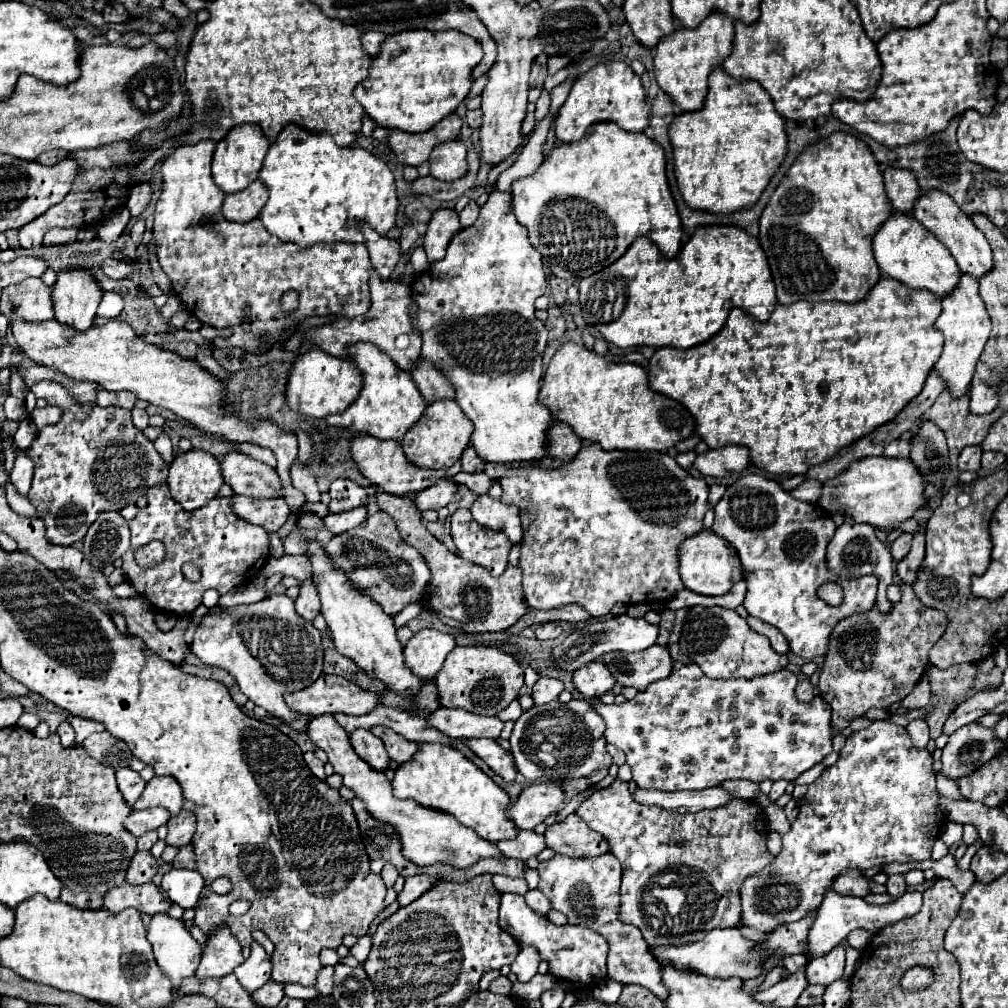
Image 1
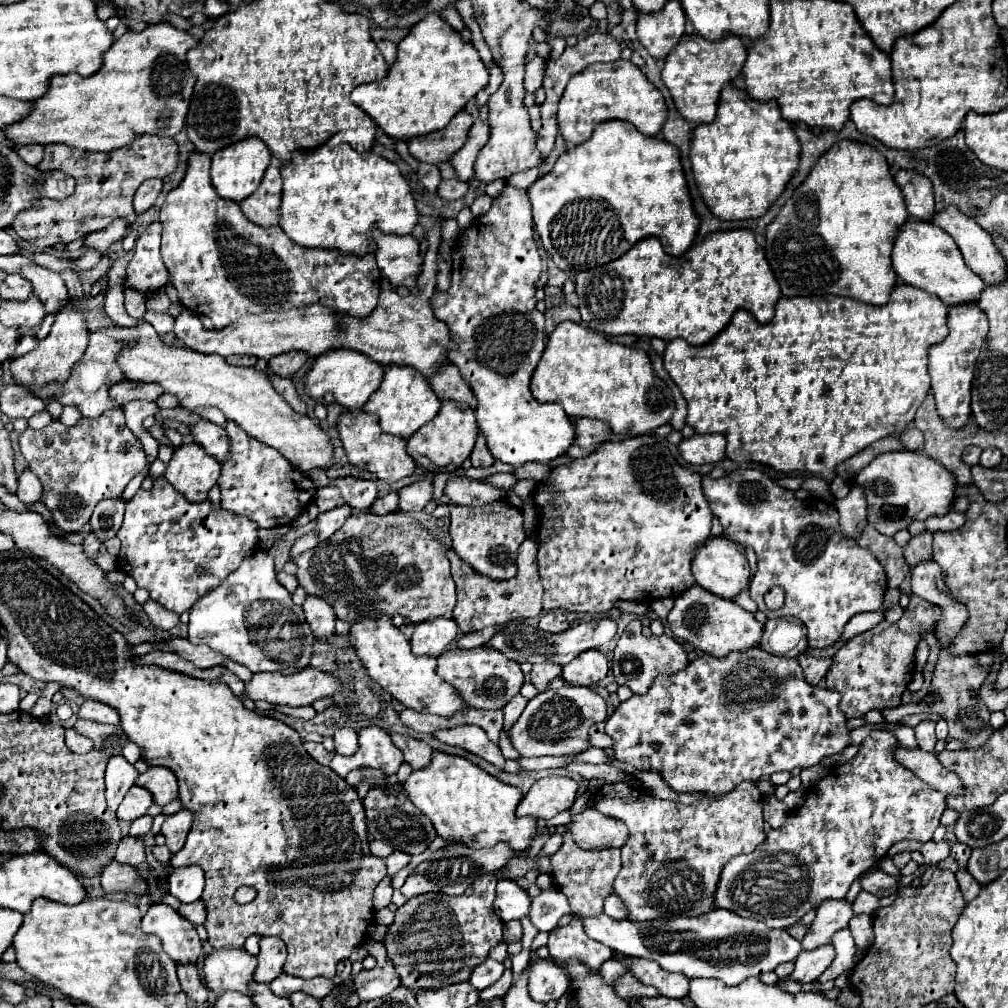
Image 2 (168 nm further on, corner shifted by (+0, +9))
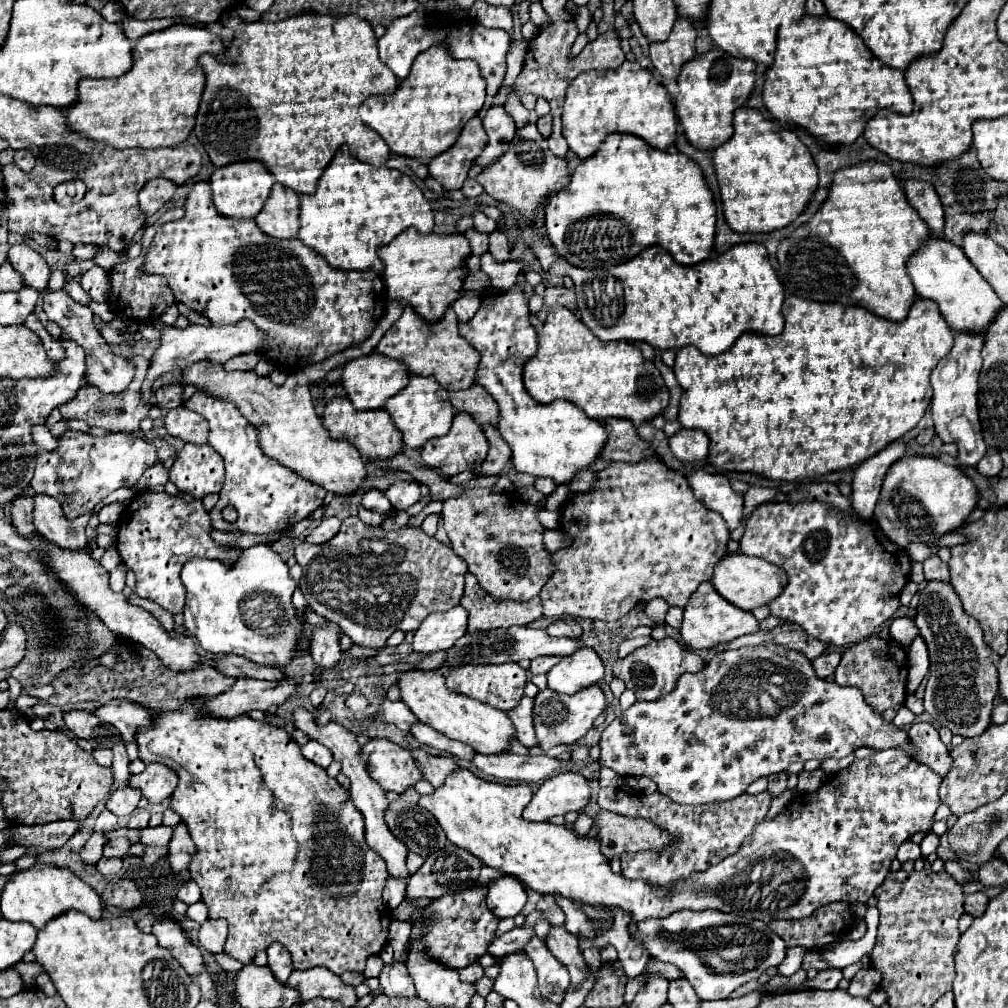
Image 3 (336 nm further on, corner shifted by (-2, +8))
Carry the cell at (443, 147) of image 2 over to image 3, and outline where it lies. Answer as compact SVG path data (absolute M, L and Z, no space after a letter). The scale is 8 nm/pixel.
M473 117L465 125L457 143L449 151L429 161L427 167L431 177L437 179L445 189L451 189L451 191L461 189L471 169L471 161L479 157L479 153L483 151L483 145L487 145L487 133L483 129L483 121L479 117Z

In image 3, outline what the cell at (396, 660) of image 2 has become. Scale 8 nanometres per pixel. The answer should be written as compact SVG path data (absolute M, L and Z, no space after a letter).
M407 669L399 673L399 689L403 701L409 705L409 709L415 713L415 717L421 723L431 725L439 733L447 735L449 739L457 739L461 743L471 745L477 753L483 755L505 753L509 751L511 741L515 739L515 727L505 711L499 711L487 703L449 691L445 687L445 677L439 675L437 671Z

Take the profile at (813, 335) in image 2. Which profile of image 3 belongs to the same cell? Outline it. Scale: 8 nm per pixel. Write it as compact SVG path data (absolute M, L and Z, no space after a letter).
M787 297L783 303L783 317L785 317L785 329L779 337L765 337L757 333L745 333L737 339L737 343L721 355L707 357L699 349L687 345L677 351L675 359L675 377L683 389L681 405L679 405L679 423L683 427L697 427L707 433L709 437L709 463L721 471L739 471L739 473L755 473L765 479L773 481L791 481L797 483L801 479L821 477L831 471L843 471L861 465L865 459L877 455L881 449L885 449L889 443L903 437L907 431L911 431L923 417L925 409L931 403L931 383L929 375L935 369L935 365L951 351L954 343L954 335L951 329L945 325L939 307L935 301L929 299L917 299L903 323L893 323L883 317L877 317L875 313L865 311L859 306L845 306L841 303L826 303L801 299L801 297Z

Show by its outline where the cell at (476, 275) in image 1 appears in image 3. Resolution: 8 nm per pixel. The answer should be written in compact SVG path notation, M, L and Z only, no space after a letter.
M519 287L489 295L469 323L459 323L461 335L481 353L477 383L499 403L501 417L497 429L511 445L511 461L521 473L549 477L557 485L567 485L581 469L589 469L607 443L603 421L589 419L575 403L555 399L551 405L537 403L523 385L523 363L537 351L537 331L529 323L529 307Z

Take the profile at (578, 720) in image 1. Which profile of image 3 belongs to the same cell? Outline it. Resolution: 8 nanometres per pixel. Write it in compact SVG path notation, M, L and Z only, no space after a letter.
M599 685L581 689L575 695L563 695L551 689L539 691L539 695L535 697L535 709L533 709L533 721L535 721L535 731L539 737L539 747L547 751L555 745L575 743L591 729L595 717L601 715L603 709L605 709L605 695Z

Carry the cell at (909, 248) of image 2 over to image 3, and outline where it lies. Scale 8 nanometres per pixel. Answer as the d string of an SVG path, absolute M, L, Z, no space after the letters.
M931 237L931 241L927 241L909 259L907 271L917 289L917 295L935 301L939 305L943 319L953 331L985 335L989 325L995 321L999 307L1003 307L1001 299L995 295L991 285L977 273L973 263L965 257L963 249L949 241Z

